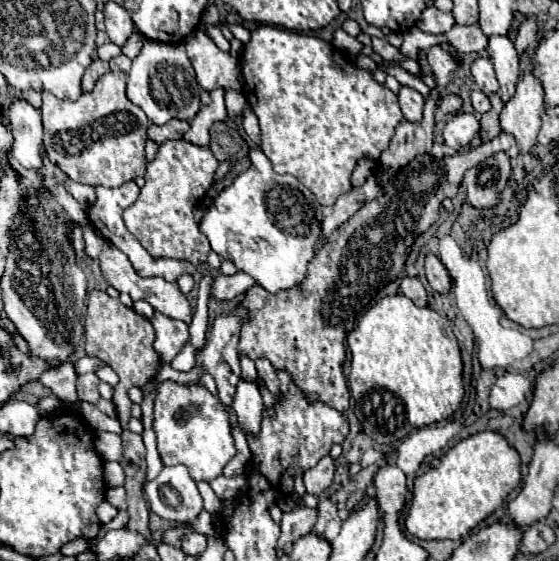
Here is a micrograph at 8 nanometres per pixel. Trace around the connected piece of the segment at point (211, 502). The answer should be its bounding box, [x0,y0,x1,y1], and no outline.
[198,482,222,514]

